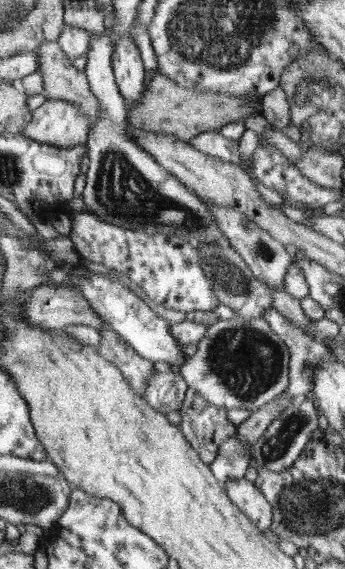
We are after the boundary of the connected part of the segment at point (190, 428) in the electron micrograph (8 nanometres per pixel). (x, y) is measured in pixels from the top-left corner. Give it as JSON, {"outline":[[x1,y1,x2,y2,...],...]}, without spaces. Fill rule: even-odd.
{"outline":[[187,388,179,409,184,437,208,464,216,460,224,441,236,433,236,425,226,419,226,411,208,401,196,389]]}

